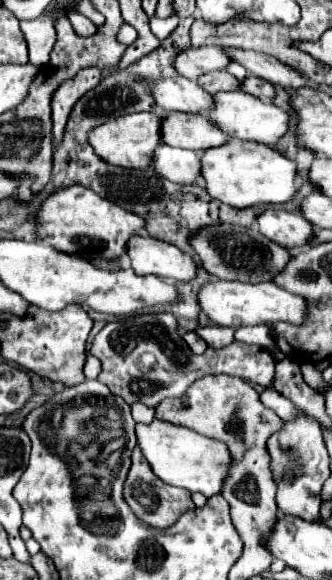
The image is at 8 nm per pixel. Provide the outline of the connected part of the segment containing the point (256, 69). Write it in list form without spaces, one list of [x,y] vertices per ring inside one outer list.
[[[231,48],[231,58],[235,58],[235,62],[243,64],[249,70],[249,74],[261,76],[261,78],[269,80],[271,84],[283,86],[285,90],[291,88],[295,92],[295,90],[299,90],[299,88],[303,88],[303,86],[309,84],[307,78],[299,70],[295,70],[295,68],[279,62],[277,58],[273,58],[269,54]]]

